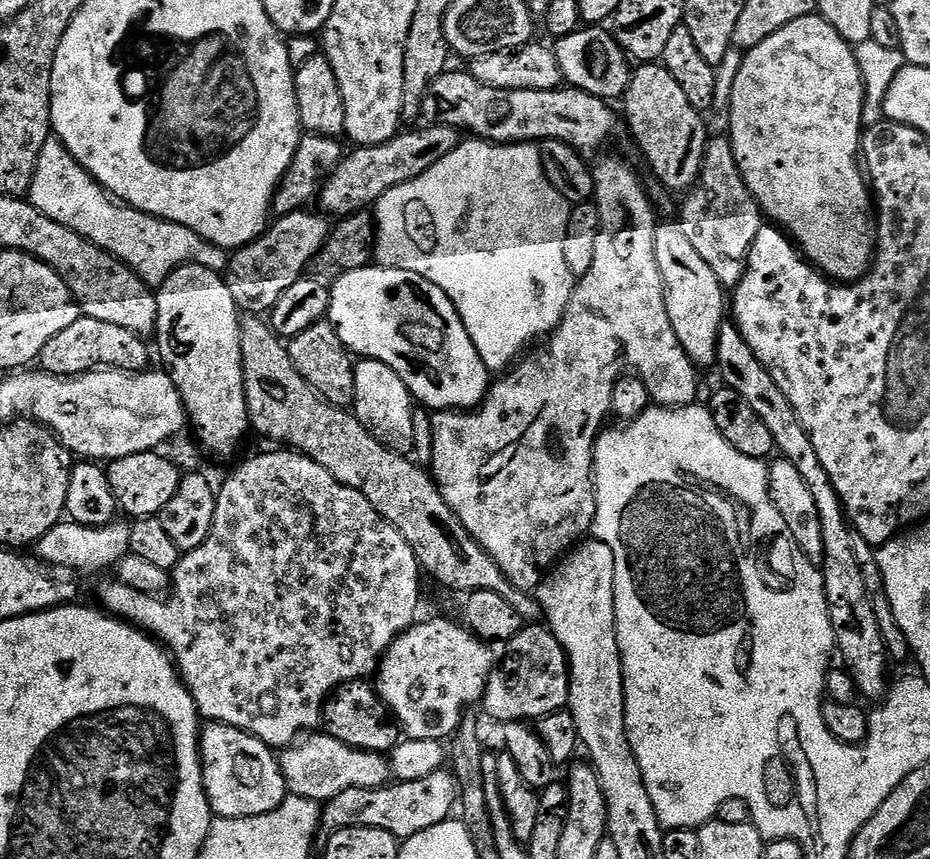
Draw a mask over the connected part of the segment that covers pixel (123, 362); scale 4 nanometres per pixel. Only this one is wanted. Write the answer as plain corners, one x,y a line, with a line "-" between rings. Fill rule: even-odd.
81,315
74,326
62,330
46,342
38,364
51,376
80,376
93,370
121,368
123,372
143,372
149,367
148,344
145,337
137,336
122,326
113,326
110,322
98,322
98,318

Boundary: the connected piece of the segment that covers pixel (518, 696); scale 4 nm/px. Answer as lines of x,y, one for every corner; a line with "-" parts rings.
525,626
514,639
507,641
506,648
508,653
504,661
501,664
499,661
498,667
488,678
482,708
499,722
535,722
543,716
561,711
568,702
568,656
558,638
554,638
546,626

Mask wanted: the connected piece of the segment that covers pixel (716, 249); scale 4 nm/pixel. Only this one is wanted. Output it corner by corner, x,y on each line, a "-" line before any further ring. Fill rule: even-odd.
709,135
700,176
683,200
678,223
686,230
686,239
710,265
710,270
718,274
721,286
726,290
735,289
742,282
752,243
762,227
762,213
760,203
750,194
738,170
734,146
727,135

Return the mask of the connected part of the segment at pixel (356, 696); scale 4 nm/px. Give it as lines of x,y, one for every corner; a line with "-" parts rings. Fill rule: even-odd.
364,678
351,680
329,696
324,709
322,728
327,735
338,738
338,742
346,742
348,746
367,752
391,754
402,739
399,720
377,692
375,683

